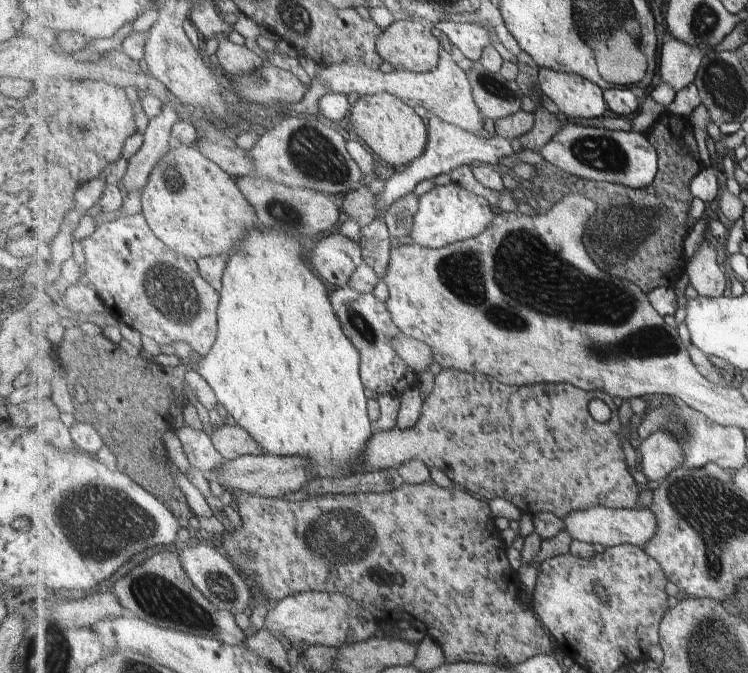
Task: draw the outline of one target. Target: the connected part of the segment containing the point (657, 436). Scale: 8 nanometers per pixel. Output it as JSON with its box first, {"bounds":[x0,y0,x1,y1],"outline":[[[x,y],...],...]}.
{"bounds":[639,429,686,483],"outline":[[[667,429],[655,431],[649,438],[642,440],[640,452],[642,463],[639,468],[648,480],[659,483],[686,462],[682,444]]]}

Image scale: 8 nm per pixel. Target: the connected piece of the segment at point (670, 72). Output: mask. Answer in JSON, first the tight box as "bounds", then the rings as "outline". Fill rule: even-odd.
{"bounds":[658,37,715,91],"outline":[[[675,37],[665,39],[659,56],[658,72],[660,73],[661,80],[669,83],[676,91],[687,88],[695,80],[704,55],[713,50],[715,49],[709,46],[701,46],[699,48],[689,46]]]}

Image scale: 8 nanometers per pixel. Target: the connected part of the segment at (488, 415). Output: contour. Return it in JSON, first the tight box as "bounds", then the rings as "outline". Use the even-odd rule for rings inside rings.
{"bounds":[363,369,639,519],"outline":[[[445,369],[441,370],[435,376],[435,382],[432,392],[422,398],[422,415],[415,426],[408,429],[400,429],[395,427],[388,431],[375,431],[370,438],[364,450],[363,471],[385,470],[385,468],[398,469],[400,466],[406,465],[411,461],[421,461],[430,468],[443,471],[452,480],[453,484],[464,486],[467,490],[471,490],[471,494],[478,494],[479,499],[489,498],[506,498],[515,503],[523,513],[531,516],[539,514],[539,512],[549,511],[560,519],[565,519],[567,515],[574,511],[584,511],[591,507],[604,506],[610,509],[634,509],[639,500],[639,486],[635,484],[633,476],[631,476],[630,468],[625,462],[625,448],[621,446],[621,422],[619,422],[619,407],[615,404],[613,397],[605,391],[586,391],[571,383],[535,383],[532,385],[511,386],[506,382],[501,382],[500,377],[492,377],[479,371],[462,371],[461,369]],[[593,398],[602,399],[611,409],[611,418],[600,423],[591,416],[589,412],[589,402]]]}

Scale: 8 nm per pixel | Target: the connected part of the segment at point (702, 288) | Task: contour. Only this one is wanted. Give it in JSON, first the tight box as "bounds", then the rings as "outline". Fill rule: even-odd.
{"bounds":[686,238,727,297],"outline":[[[707,238],[686,266],[690,284],[705,297],[721,297],[727,290],[727,268],[717,260],[717,248],[712,238]]]}

